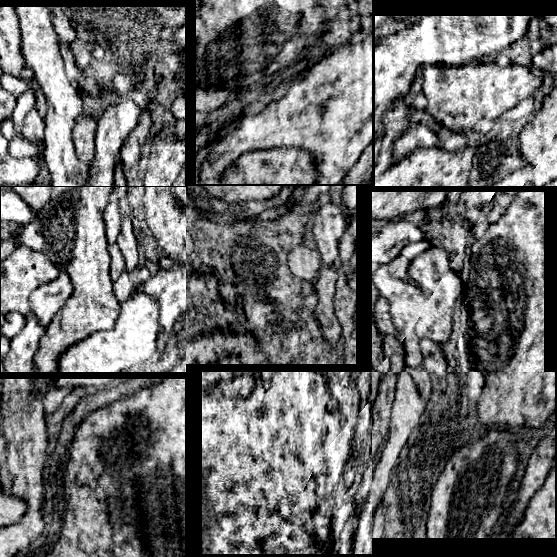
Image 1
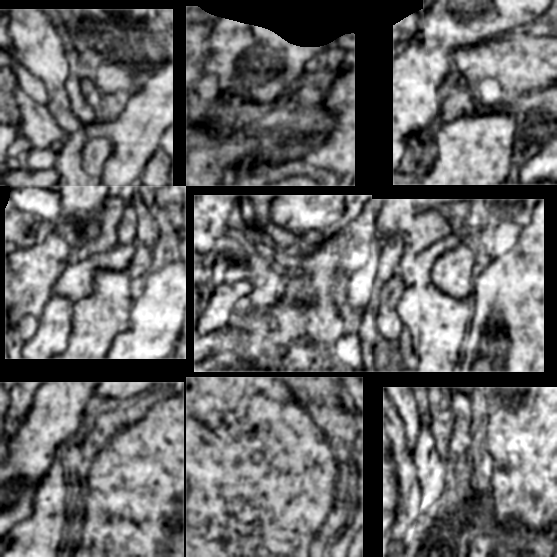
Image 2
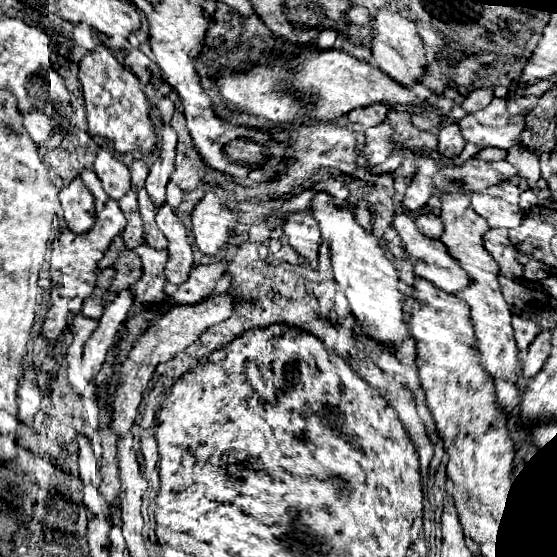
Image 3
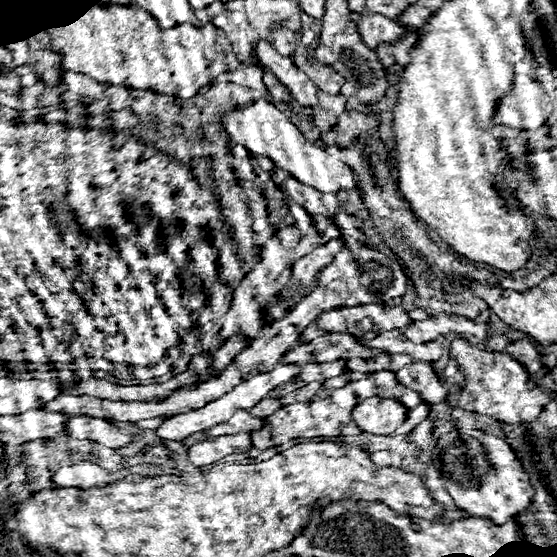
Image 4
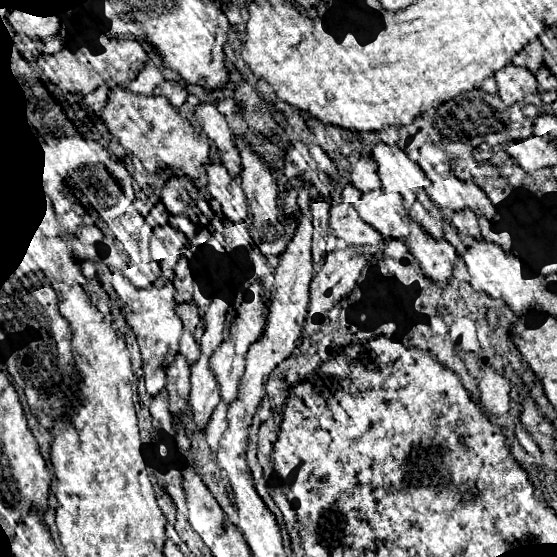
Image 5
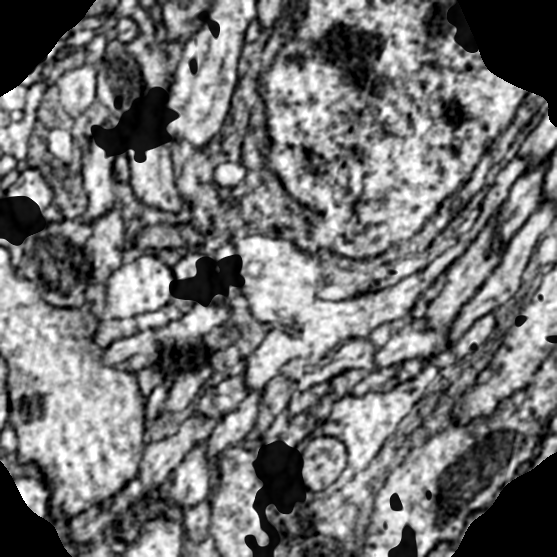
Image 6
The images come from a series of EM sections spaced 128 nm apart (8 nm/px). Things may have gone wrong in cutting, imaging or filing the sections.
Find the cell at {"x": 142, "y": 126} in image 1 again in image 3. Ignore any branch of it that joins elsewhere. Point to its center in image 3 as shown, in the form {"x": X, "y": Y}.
{"x": 378, "y": 142}

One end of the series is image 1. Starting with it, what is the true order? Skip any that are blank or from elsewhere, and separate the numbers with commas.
1, 2, 3, 4, 5, 6

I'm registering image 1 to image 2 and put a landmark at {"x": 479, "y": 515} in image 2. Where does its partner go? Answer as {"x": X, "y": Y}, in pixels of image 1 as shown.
{"x": 452, "y": 447}

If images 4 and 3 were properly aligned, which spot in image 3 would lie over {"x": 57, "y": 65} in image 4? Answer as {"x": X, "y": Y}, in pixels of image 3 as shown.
{"x": 462, "y": 523}

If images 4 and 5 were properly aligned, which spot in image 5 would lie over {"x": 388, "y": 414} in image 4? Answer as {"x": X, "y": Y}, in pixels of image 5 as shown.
{"x": 167, "y": 247}

